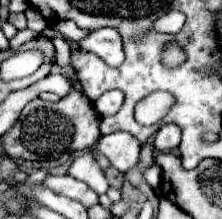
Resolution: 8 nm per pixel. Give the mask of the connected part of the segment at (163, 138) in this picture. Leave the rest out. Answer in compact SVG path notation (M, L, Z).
M163 125L163 131L155 135L155 149L173 149L181 143L181 129L177 125Z

